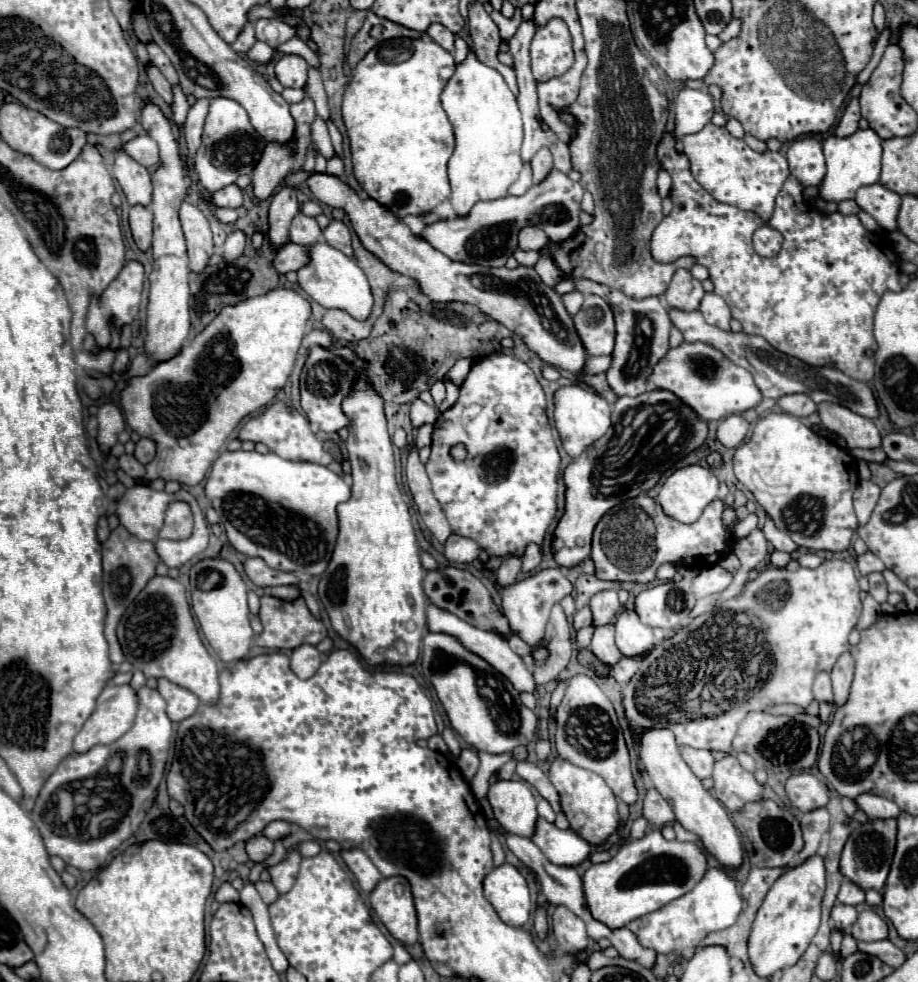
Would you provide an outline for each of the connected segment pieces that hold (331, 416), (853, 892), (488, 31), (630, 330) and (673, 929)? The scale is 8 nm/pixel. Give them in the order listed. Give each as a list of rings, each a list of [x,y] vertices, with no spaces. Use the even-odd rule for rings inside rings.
[[[311,347],[307,363],[301,373],[301,407],[307,413],[311,423],[317,423],[317,427],[325,433],[335,433],[343,427],[349,427],[349,419],[341,409],[343,399],[347,399],[353,393],[353,387],[359,379],[359,369],[353,361],[347,361],[333,351],[325,347]]]
[[[845,879],[837,899],[839,899],[841,903],[845,903],[845,905],[859,905],[859,903],[865,901],[865,891],[863,891],[859,885],[855,885],[853,881]]]
[[[479,1],[469,3],[469,33],[475,43],[475,53],[479,55],[479,59],[483,59],[483,63],[487,63],[489,67],[495,67],[505,77],[505,83],[509,85],[509,89],[517,95],[519,87],[517,87],[515,71],[497,61],[497,51],[501,45],[499,27],[493,23],[489,13],[485,13]]]
[[[563,279],[553,289],[557,295],[565,295],[571,291],[595,293],[611,305],[611,309],[615,313],[615,323],[617,323],[617,339],[615,339],[615,349],[613,349],[613,363],[607,369],[607,383],[619,397],[623,397],[623,395],[637,397],[637,395],[645,393],[647,391],[645,381],[647,381],[647,375],[651,373],[651,367],[655,367],[655,363],[659,363],[659,359],[663,359],[663,355],[669,351],[669,331],[671,331],[673,323],[669,317],[669,309],[661,303],[661,299],[647,297],[647,299],[635,301],[613,287],[599,285],[599,283],[593,283],[587,279],[579,279],[579,281]]]
[[[709,869],[693,891],[675,899],[675,903],[661,907],[659,911],[647,913],[631,921],[627,927],[637,935],[643,947],[651,947],[667,957],[679,957],[683,953],[695,951],[695,943],[699,943],[707,933],[727,929],[739,919],[743,909],[743,897],[737,891],[737,881],[733,877],[729,877],[721,869]]]

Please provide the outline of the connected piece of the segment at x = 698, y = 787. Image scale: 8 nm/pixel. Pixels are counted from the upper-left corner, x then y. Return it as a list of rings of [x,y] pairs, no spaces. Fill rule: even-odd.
[[[651,729],[637,737],[639,741],[639,761],[643,765],[643,771],[651,779],[653,787],[671,803],[677,821],[687,829],[699,835],[707,851],[719,859],[725,867],[739,867],[741,865],[741,837],[725,811],[725,807],[707,791],[701,783],[701,779],[687,767],[683,761],[679,747],[675,743],[675,735],[669,729]]]

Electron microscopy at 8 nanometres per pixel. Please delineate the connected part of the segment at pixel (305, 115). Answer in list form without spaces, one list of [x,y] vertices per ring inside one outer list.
[[[305,97],[303,101],[291,105],[291,115],[295,119],[295,139],[291,143],[285,143],[285,145],[279,145],[279,143],[267,143],[259,163],[255,165],[253,169],[253,197],[257,201],[265,201],[269,195],[273,195],[273,191],[281,185],[281,181],[291,173],[291,171],[299,171],[304,165],[307,149],[311,147],[311,132],[310,127],[313,123],[313,119],[317,117],[315,115],[315,107],[313,107],[313,101],[309,97]]]

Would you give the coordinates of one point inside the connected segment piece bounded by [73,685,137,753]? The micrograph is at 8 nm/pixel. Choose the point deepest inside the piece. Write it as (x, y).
(115, 710)

